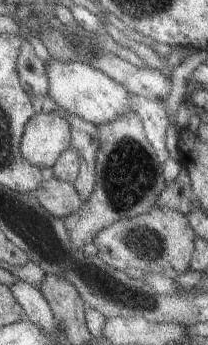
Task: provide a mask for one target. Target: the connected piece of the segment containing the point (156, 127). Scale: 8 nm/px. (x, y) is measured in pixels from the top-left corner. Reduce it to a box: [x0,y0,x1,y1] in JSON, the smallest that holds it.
[129,93,170,163]

